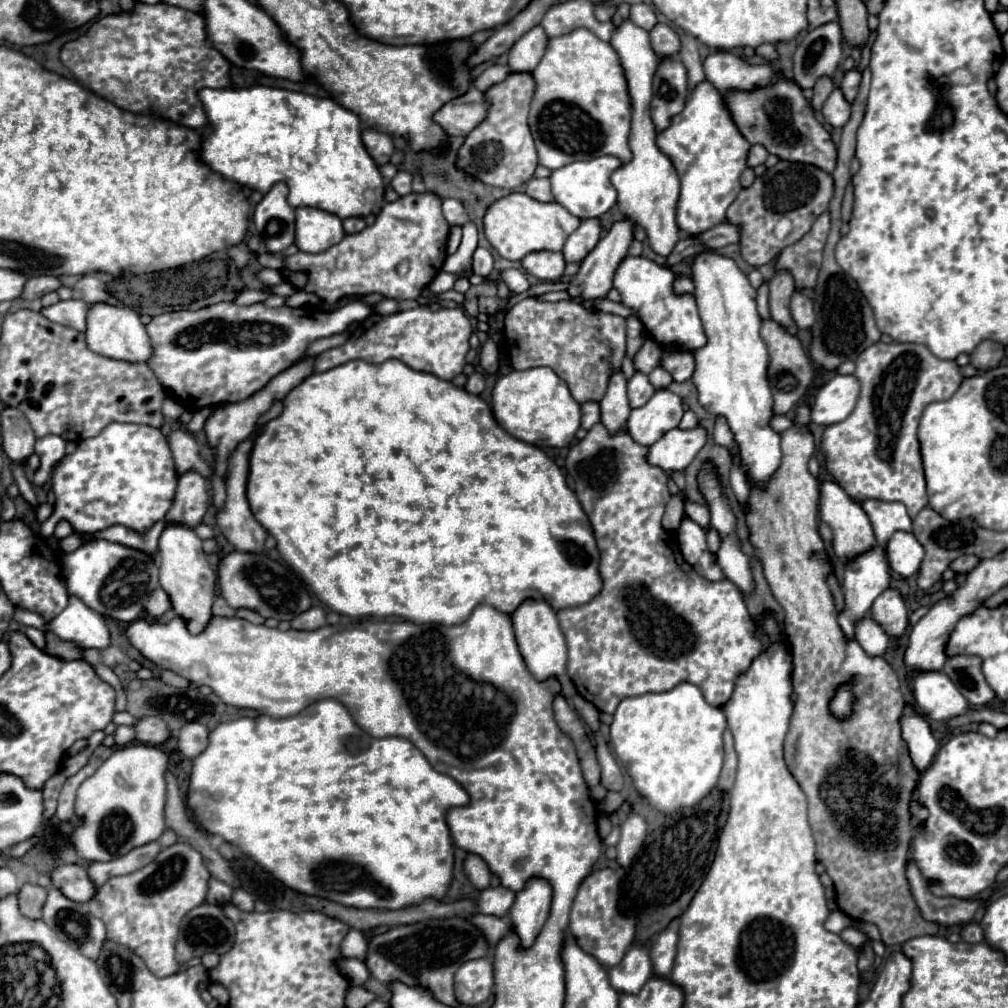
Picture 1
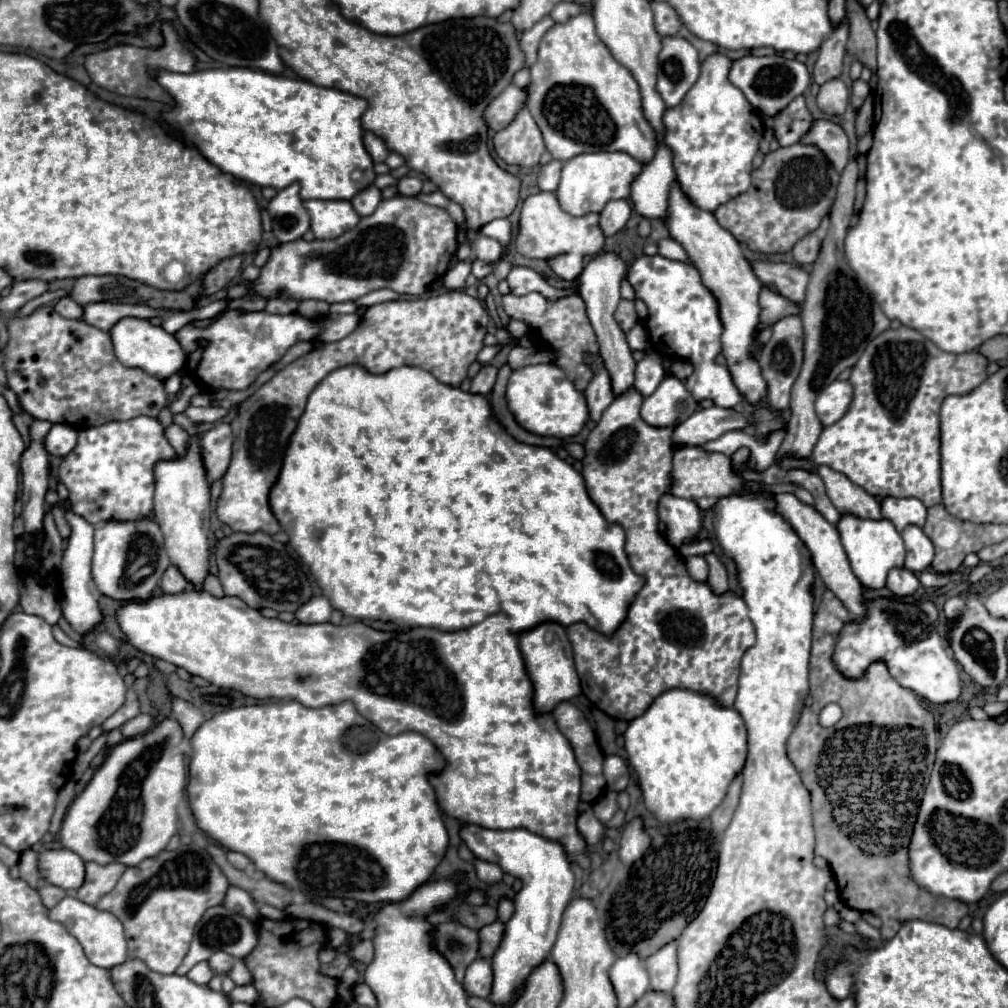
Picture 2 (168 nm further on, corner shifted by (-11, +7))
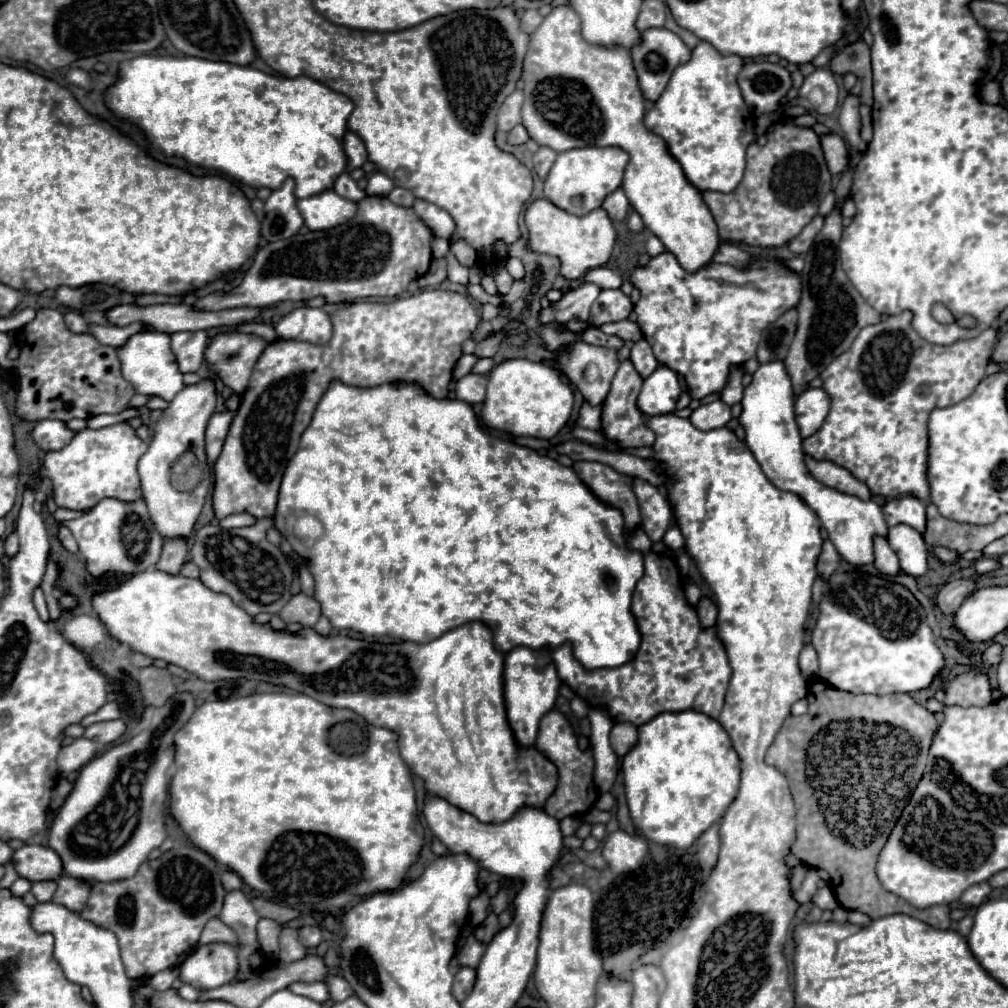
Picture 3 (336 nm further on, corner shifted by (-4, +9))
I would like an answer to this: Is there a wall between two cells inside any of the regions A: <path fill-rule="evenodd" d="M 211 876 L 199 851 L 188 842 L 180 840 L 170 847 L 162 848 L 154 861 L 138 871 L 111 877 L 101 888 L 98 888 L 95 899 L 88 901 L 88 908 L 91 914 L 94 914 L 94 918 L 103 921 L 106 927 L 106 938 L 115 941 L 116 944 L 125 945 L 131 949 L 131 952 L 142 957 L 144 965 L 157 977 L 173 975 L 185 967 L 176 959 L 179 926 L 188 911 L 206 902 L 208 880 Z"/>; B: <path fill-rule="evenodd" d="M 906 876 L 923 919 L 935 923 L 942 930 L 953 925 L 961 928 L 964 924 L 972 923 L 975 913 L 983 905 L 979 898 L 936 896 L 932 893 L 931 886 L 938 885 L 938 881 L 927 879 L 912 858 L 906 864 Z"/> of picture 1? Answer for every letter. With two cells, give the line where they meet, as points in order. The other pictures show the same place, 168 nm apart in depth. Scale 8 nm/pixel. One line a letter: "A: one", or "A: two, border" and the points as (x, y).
A: one
B: one

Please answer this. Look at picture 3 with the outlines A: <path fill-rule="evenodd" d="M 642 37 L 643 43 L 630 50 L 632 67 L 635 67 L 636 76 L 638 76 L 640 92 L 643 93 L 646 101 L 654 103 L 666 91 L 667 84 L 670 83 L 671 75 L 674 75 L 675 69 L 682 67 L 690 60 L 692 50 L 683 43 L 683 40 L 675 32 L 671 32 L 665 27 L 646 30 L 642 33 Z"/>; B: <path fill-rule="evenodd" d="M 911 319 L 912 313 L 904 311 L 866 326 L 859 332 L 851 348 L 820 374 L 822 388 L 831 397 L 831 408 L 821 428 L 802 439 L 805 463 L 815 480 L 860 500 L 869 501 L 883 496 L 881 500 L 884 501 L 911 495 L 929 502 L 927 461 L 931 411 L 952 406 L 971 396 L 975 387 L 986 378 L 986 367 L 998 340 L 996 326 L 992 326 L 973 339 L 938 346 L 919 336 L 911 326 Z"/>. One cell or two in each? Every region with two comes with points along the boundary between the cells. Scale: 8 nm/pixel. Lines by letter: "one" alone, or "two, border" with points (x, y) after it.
A: one
B: two, border (806, 456), (809, 455), (815, 459), (827, 459), (844, 467), (868, 488), (873, 497)

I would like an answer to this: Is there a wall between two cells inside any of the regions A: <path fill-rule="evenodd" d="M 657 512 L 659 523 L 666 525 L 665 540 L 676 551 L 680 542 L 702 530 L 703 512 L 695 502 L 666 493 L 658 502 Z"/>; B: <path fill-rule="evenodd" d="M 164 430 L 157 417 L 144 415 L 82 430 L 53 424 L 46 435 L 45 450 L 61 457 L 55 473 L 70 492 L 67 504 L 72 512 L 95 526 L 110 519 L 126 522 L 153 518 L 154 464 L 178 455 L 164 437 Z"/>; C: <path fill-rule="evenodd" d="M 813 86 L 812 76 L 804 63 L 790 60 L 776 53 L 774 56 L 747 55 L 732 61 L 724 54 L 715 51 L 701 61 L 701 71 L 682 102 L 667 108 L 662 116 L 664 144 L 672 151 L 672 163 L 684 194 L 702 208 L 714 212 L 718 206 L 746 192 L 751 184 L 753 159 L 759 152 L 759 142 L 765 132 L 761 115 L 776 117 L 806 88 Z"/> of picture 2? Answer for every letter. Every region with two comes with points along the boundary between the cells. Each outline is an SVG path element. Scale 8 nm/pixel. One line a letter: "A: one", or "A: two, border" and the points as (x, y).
A: one
B: two, border (77, 430), (75, 445), (61, 457)
C: two, border (733, 61), (728, 72), (729, 80), (761, 114)

